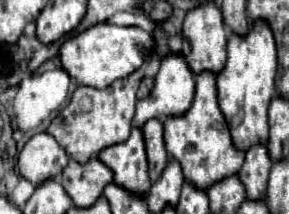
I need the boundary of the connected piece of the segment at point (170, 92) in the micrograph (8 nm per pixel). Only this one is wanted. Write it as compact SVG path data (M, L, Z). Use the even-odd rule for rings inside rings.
M169 53L155 75L153 91L137 101L133 123L143 127L153 117L181 115L191 107L195 95L195 73L181 53Z

